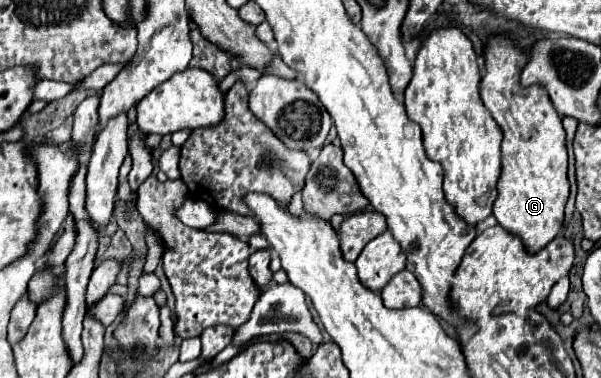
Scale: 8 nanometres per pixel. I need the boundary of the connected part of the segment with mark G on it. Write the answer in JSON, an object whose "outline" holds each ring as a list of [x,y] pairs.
{"outline":[[[493,38],[487,44],[487,54],[485,54],[487,74],[481,80],[481,98],[485,108],[491,112],[491,116],[503,130],[503,168],[501,168],[501,178],[497,182],[499,196],[493,206],[493,216],[507,232],[519,236],[527,252],[533,254],[545,248],[563,228],[563,208],[569,196],[569,180],[567,180],[565,130],[561,118],[541,86],[529,86],[529,88],[519,86],[519,72],[523,64],[525,64],[525,54],[517,50],[511,40]]]}

